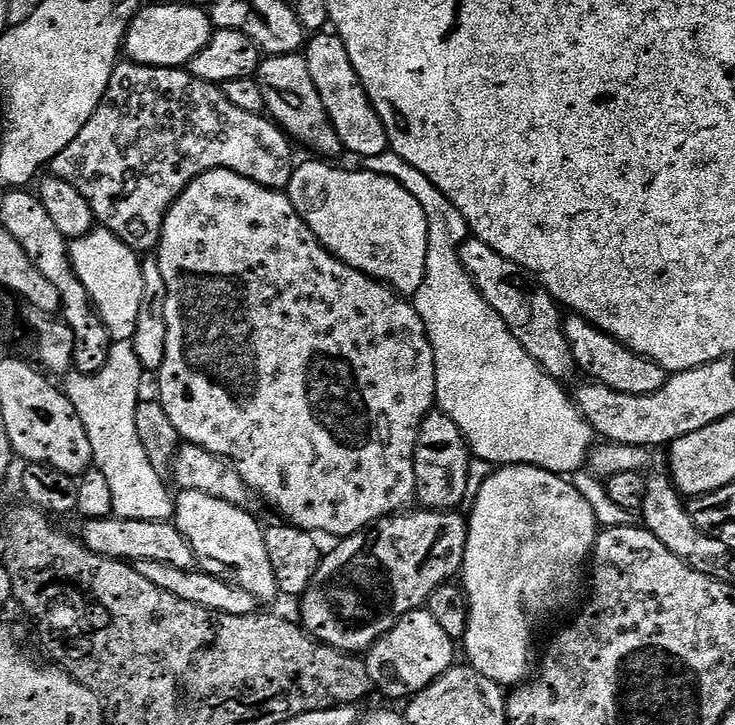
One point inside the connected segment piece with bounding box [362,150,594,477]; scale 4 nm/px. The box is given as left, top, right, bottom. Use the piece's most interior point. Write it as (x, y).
(510, 412)

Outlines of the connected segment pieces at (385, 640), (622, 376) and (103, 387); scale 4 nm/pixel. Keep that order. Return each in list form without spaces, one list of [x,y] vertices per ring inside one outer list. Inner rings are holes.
[[[416,609],[403,618],[380,639],[372,648],[369,648],[364,661],[367,666],[373,683],[376,683],[384,690],[385,694],[392,700],[405,701],[423,689],[428,688],[434,681],[441,677],[452,667],[455,667],[456,661],[456,642],[450,638],[446,630],[442,629],[438,621],[428,609]]]
[[[572,314],[564,320],[564,333],[566,342],[570,342],[570,350],[574,354],[579,371],[589,372],[591,379],[598,384],[604,384],[610,390],[618,390],[622,394],[634,394],[635,396],[645,396],[654,394],[662,390],[662,386],[670,375],[662,366],[658,366],[654,361],[648,360],[644,356],[639,356],[636,352],[629,350],[626,345],[618,343],[610,334],[606,334],[601,328],[596,328],[586,318]]]
[[[131,339],[118,341],[109,347],[106,366],[102,366],[96,375],[72,374],[67,377],[66,395],[84,423],[84,436],[96,463],[93,464],[95,471],[106,474],[106,482],[114,493],[112,515],[123,520],[171,521],[173,493],[168,493],[165,477],[154,470],[138,438],[136,409],[142,403],[140,379],[144,375],[146,369],[138,362]]]

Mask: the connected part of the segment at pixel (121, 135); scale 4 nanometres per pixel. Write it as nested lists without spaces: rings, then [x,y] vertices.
[[[120,62],[117,63],[115,70],[112,72],[112,77],[102,102],[96,107],[94,114],[86,122],[86,126],[82,126],[78,138],[74,138],[74,142],[70,142],[70,146],[66,146],[66,150],[62,150],[62,154],[58,154],[52,159],[50,172],[51,175],[58,177],[59,180],[69,180],[80,191],[82,198],[86,198],[86,202],[90,202],[101,229],[108,229],[113,232],[137,254],[148,254],[144,252],[150,251],[151,248],[153,251],[159,245],[160,235],[164,229],[164,220],[167,218],[168,213],[172,211],[177,200],[180,199],[181,194],[186,190],[186,186],[190,186],[190,182],[194,182],[199,176],[206,174],[210,170],[225,168],[231,172],[242,174],[259,184],[265,184],[268,188],[287,189],[294,167],[291,147],[293,148],[293,145],[290,143],[289,137],[279,124],[273,122],[267,115],[238,110],[238,106],[234,106],[234,102],[230,102],[230,98],[226,98],[223,87],[219,84],[211,84],[205,80],[199,80],[199,78],[184,68],[151,68],[145,64]]]

